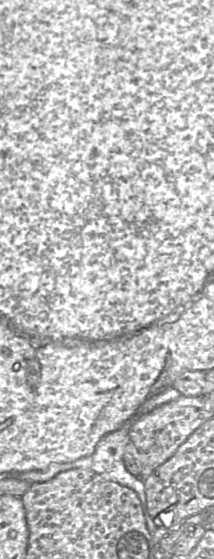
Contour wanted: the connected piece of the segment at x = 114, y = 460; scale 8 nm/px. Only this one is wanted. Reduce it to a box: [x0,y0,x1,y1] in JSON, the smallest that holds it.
[59,425,157,535]

